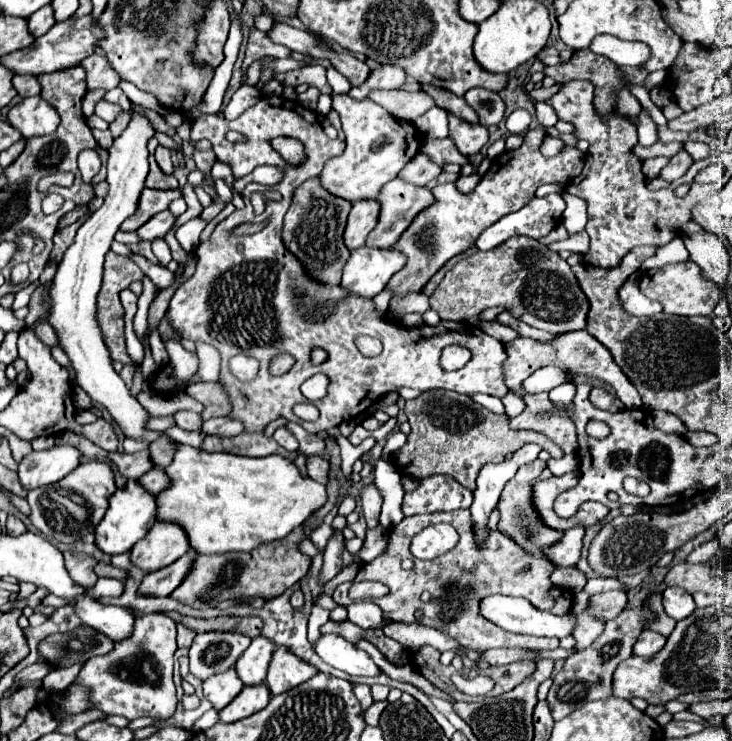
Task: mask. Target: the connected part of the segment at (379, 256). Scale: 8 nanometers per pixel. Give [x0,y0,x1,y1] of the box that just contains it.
[341,248,407,296]

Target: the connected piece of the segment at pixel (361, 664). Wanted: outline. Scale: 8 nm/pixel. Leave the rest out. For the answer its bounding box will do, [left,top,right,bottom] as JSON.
[315,634,381,676]

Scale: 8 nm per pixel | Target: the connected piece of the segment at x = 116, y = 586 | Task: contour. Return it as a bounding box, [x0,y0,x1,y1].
[87,578,125,600]

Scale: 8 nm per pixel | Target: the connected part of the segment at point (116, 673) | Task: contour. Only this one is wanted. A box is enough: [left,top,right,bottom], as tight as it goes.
[77,614,179,720]

